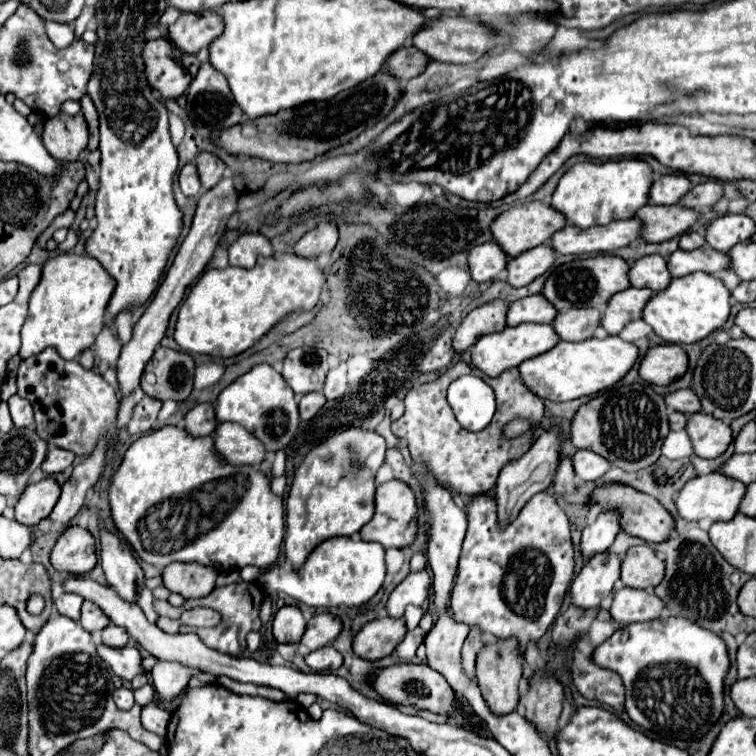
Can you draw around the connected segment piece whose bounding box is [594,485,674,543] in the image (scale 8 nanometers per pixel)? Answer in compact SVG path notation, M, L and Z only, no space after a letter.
M604 485L598 487L594 491L594 503L602 505L604 509L612 509L618 507L622 511L622 529L634 537L640 537L646 543L662 543L670 537L670 533L674 531L674 517L650 495L640 493L628 485Z

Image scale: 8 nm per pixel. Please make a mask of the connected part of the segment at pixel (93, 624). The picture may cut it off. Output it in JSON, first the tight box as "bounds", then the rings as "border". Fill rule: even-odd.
{"bounds":[80,601,110,633],"border":[[[84,601],[82,605],[82,617],[80,617],[80,625],[90,631],[90,633],[98,633],[102,631],[106,625],[110,623],[110,619],[104,615],[104,611],[92,603],[92,601]]]}

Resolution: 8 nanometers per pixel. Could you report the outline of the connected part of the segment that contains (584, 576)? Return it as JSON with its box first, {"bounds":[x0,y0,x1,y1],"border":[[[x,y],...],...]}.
{"bounds":[570,553,620,607],"border":[[[598,553],[586,559],[582,571],[574,579],[570,593],[578,607],[598,607],[600,599],[610,595],[620,577],[620,557],[616,553]]]}

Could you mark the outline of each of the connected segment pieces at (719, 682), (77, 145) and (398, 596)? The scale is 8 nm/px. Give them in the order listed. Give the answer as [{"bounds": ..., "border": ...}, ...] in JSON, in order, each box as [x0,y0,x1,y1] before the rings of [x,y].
[{"bounds":[596,617,730,741],"border":[[[684,617],[630,623],[596,647],[596,663],[616,671],[626,685],[630,719],[664,739],[696,741],[704,737],[724,713],[724,679],[730,657],[724,641]]]},{"bounds":[42,113,88,161],"border":[[[58,113],[56,117],[48,117],[44,123],[44,131],[42,131],[42,141],[48,149],[48,153],[58,159],[58,161],[76,161],[82,153],[82,149],[86,149],[88,145],[88,125],[82,113],[78,115],[66,115],[66,113]]]},{"bounds":[386,569,432,617],"border":[[[428,569],[410,571],[408,577],[390,593],[386,611],[390,617],[402,617],[408,605],[422,605],[430,595],[432,577]]]}]

